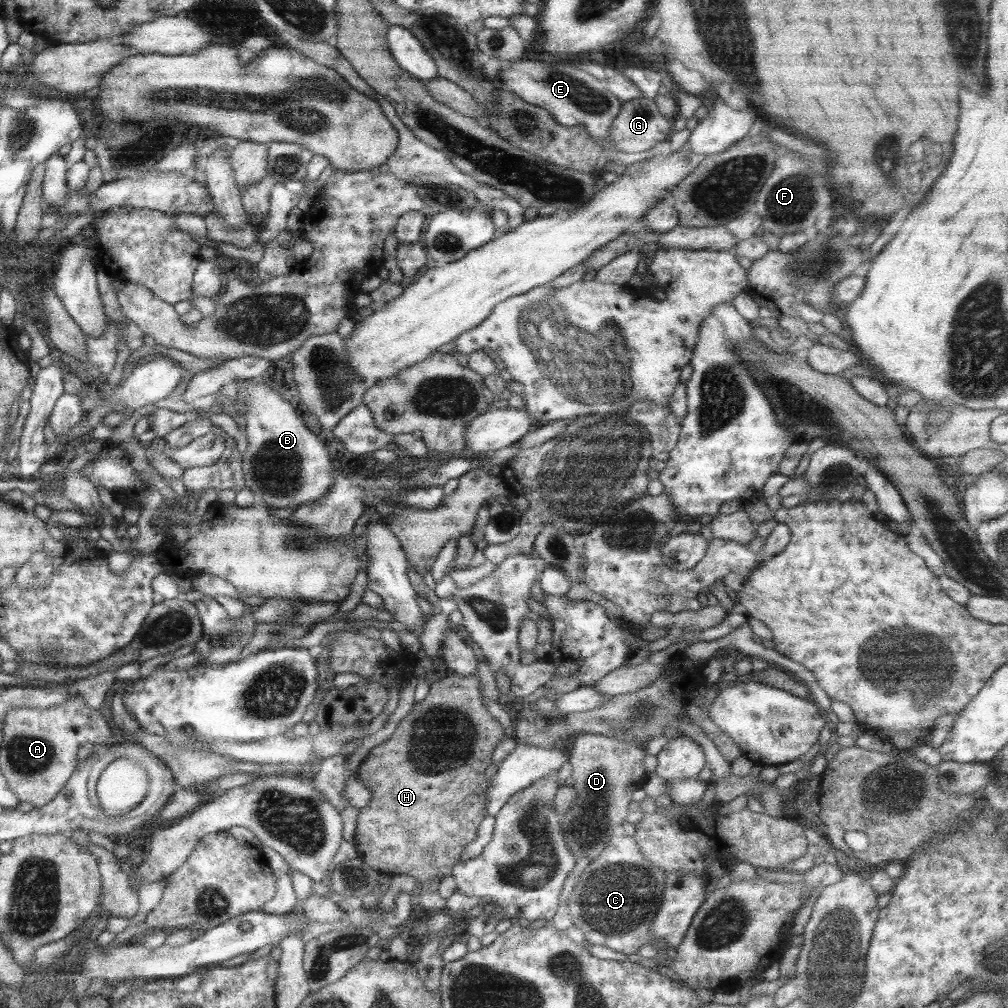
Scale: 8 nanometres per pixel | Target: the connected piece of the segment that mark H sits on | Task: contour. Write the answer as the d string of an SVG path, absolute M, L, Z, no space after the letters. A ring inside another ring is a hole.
M447 673L441 680L428 685L425 699L419 703L415 703L411 711L406 716L403 716L403 719L397 724L394 732L388 737L388 740L371 748L365 759L357 766L354 777L356 780L360 780L370 792L370 799L367 806L358 810L353 842L351 843L356 849L357 857L367 864L369 868L383 875L407 874L407 876L415 878L419 885L425 885L431 878L435 878L435 876L440 878L450 875L452 866L459 862L459 856L461 856L461 851L465 848L465 845L475 838L477 826L484 816L486 816L484 812L485 798L483 798L483 791L487 787L487 782L485 781L483 772L487 765L491 763L492 749L505 738L503 728L499 727L499 724L491 716L488 716L484 710L480 700L478 684L478 678L474 675L461 677L454 673ZM387 814L393 816L393 822L389 822L389 824L385 822L387 820Z

